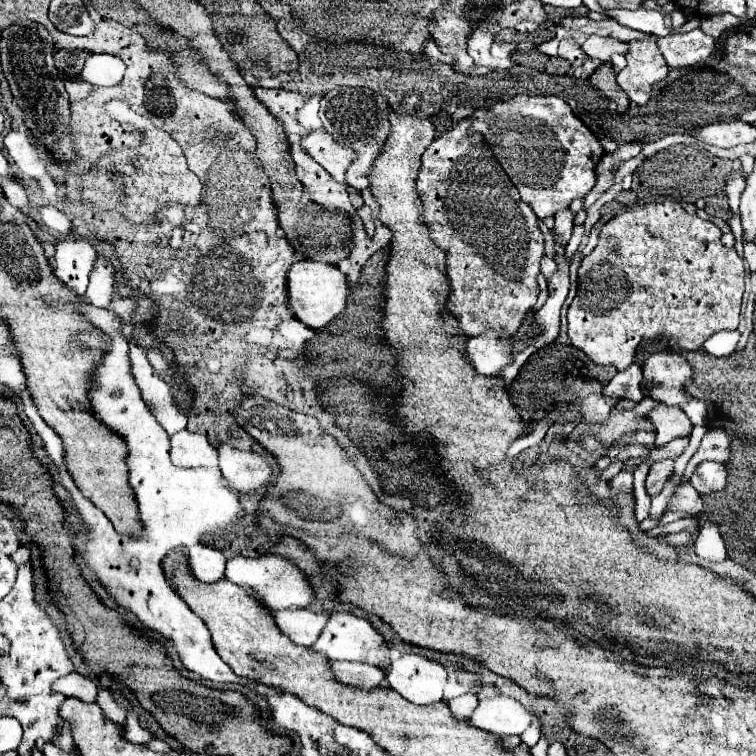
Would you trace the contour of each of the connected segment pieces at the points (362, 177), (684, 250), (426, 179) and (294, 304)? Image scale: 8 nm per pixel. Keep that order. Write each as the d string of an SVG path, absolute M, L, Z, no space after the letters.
M336 88L322 98L320 118L326 132L336 138L336 142L356 152L356 160L346 170L346 184L354 190L364 190L368 186L368 170L388 138L388 102L368 88Z
M672 200L642 204L642 206L636 206L632 210L626 210L622 214L614 216L610 222L606 222L600 228L596 248L582 260L582 264L578 268L578 292L576 292L576 298L572 300L572 304L568 308L568 338L570 338L570 344L576 346L578 350L582 350L594 364L602 364L602 366L610 364L616 370L624 370L634 362L636 348L642 340L652 340L652 338L658 338L658 336L662 336L666 340L676 338L678 348L698 350L700 344L704 340L708 340L712 334L716 334L720 330L736 330L742 294L744 294L744 264L742 264L742 258L736 254L734 248L726 248L720 242L720 236L722 236L722 230L716 224L700 220L696 214L688 214L678 202L672 202Z
M468 120L458 122L422 154L422 166L416 176L416 192L424 204L422 222L428 226L432 242L446 252L446 280L450 286L446 308L450 316L458 320L458 334L472 338L486 330L494 330L512 336L538 298L536 278L544 256L544 238L536 214L522 202L518 190L492 156L490 146L484 144L480 134L468 136L468 126Z
M314 260L294 262L288 272L286 282L288 282L286 284L288 308L292 308L294 316L312 330L324 328L336 316L340 316L346 308L346 298L348 298L346 276L332 264L322 264L322 262L314 262Z

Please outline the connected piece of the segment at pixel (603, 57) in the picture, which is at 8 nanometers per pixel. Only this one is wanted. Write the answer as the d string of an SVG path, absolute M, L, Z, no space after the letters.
M588 36L588 40L580 46L582 52L590 58L596 58L600 62L608 62L612 54L624 54L628 52L626 44L616 40L616 38L610 38L610 36Z

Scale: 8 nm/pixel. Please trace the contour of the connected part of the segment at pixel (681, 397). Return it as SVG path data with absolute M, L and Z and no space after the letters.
M670 350L656 352L656 354L648 356L644 360L644 364L642 364L642 388L644 388L646 396L650 396L656 402L668 404L668 406L680 406L688 414L688 418L692 420L693 430L690 435L690 443L685 451L675 460L674 472L678 475L684 473L688 461L700 446L702 436L708 432L708 426L706 426L706 404L696 402L686 392L686 384L692 380L692 374L694 374L692 366L682 356L678 356L678 354L670 352Z

